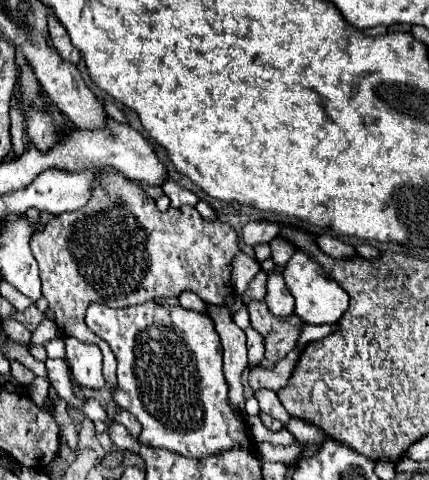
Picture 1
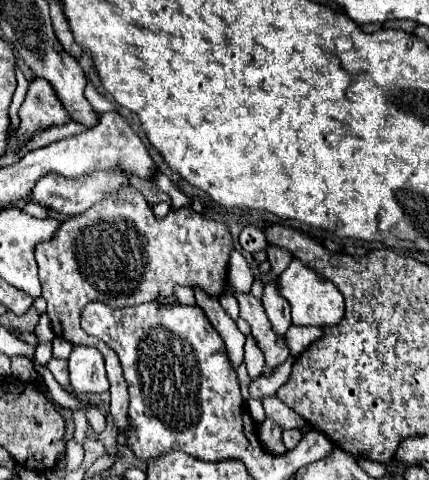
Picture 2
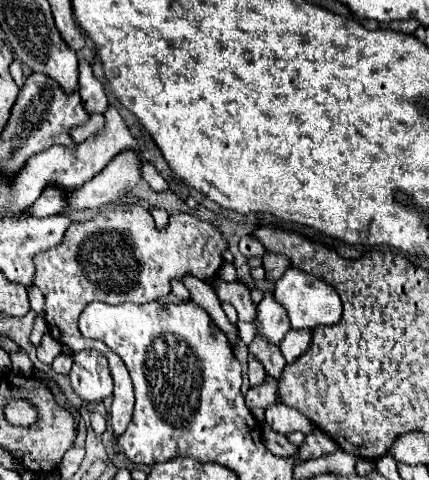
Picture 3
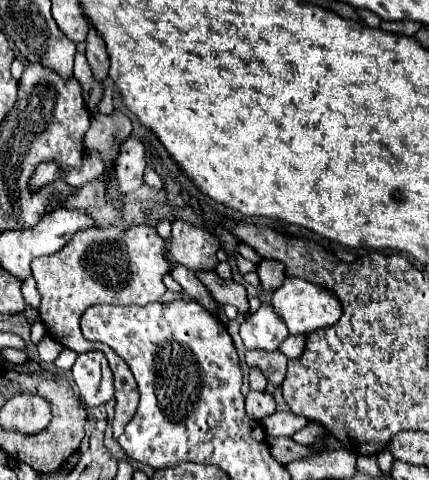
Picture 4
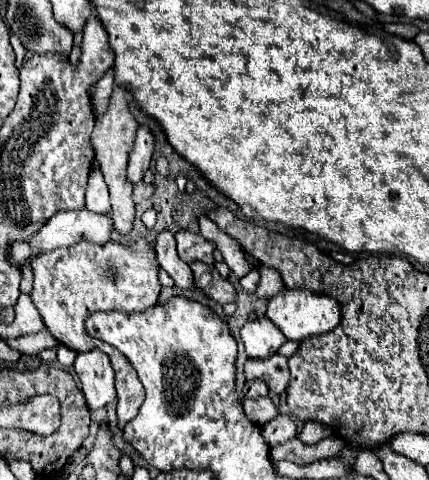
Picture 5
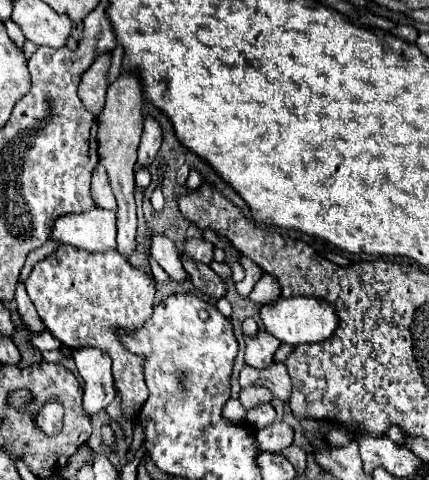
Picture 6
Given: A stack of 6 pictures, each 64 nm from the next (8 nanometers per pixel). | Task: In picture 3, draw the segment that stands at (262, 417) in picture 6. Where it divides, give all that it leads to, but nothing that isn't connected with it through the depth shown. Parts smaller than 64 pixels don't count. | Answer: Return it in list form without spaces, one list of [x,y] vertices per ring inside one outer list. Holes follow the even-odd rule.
[[[268,378],[268,380],[264,380],[262,384],[252,386],[252,388],[248,390],[248,394],[246,394],[246,404],[248,404],[250,408],[256,408],[256,406],[266,408],[268,404],[274,404],[274,402],[276,402],[276,390],[278,390],[278,380]]]

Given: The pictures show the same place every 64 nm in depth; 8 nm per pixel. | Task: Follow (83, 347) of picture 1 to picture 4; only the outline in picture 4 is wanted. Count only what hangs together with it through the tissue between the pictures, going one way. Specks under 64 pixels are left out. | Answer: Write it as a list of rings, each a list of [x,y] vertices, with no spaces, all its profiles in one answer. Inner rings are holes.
[[[92,350],[78,354],[72,366],[74,382],[86,406],[100,406],[114,398],[114,378],[102,352]]]

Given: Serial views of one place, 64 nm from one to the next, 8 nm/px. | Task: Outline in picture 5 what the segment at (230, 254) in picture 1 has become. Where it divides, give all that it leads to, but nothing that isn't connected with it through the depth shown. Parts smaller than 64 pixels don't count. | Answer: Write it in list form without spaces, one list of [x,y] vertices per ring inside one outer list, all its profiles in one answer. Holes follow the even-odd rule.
[[[178,230],[176,232],[176,248],[178,248],[178,256],[182,262],[204,262],[208,266],[214,264],[214,250],[216,244],[208,242],[206,238],[202,238],[196,232],[190,230]],[[138,238],[130,244],[120,240],[110,240],[106,244],[92,244],[88,240],[78,242],[76,246],[60,248],[56,252],[48,252],[48,256],[40,256],[32,260],[34,272],[34,290],[32,302],[38,308],[46,328],[50,334],[64,346],[84,352],[84,350],[100,350],[110,356],[112,368],[116,372],[116,400],[118,400],[118,428],[128,424],[140,404],[144,402],[144,388],[136,376],[132,364],[128,364],[126,356],[120,356],[116,348],[110,344],[102,344],[100,340],[90,338],[84,332],[86,312],[98,310],[124,310],[124,312],[140,312],[156,304],[160,296],[160,282],[158,282],[160,264],[156,260],[154,244],[148,238]]]

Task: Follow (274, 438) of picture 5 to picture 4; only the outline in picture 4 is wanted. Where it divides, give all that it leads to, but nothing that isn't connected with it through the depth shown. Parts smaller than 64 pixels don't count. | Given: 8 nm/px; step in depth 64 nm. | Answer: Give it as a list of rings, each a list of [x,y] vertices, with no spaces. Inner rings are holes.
[[[274,412],[262,420],[262,426],[268,436],[292,436],[298,430],[302,430],[308,424],[304,416],[298,416],[294,412]]]

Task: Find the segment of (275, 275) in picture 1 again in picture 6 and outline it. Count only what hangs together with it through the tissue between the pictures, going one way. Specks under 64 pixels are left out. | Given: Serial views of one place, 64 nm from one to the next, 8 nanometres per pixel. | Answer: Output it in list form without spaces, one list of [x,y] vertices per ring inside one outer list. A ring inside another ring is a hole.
[[[272,334],[244,336],[244,340],[246,340],[246,364],[250,364],[254,368],[264,368],[264,364],[272,364],[274,352],[282,344]]]

